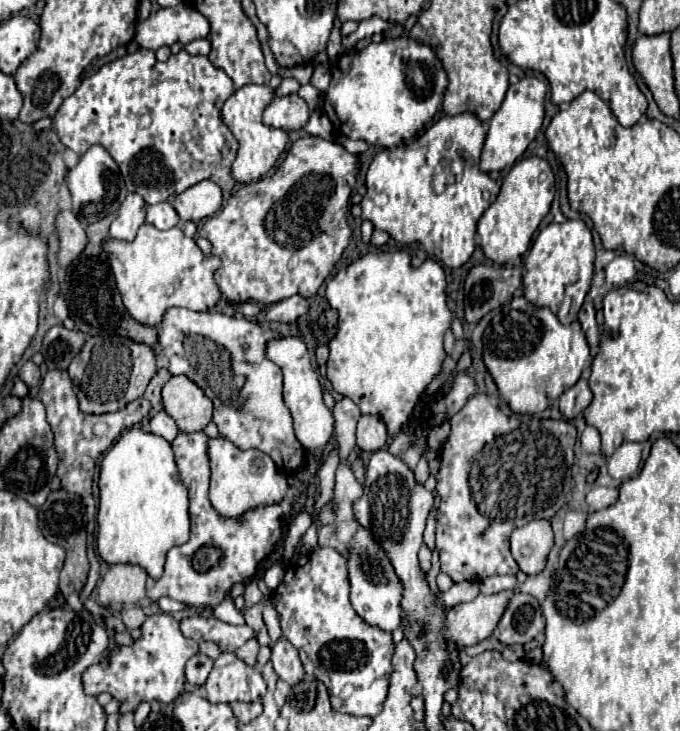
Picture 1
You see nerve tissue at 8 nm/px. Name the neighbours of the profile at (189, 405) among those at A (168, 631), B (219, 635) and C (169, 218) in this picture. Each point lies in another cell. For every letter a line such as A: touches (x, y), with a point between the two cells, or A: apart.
A: apart
B: apart
C: apart

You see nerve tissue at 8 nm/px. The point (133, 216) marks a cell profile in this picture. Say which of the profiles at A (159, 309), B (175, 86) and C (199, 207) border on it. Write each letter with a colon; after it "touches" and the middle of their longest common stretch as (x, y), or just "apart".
A: touches (126, 241)
B: touches (139, 195)
C: apart

